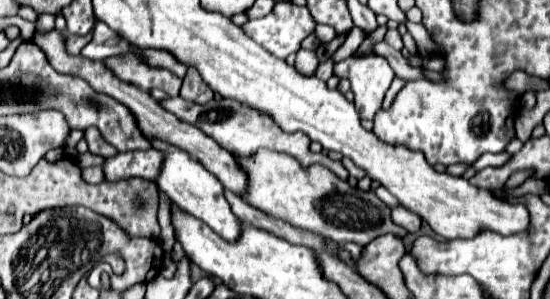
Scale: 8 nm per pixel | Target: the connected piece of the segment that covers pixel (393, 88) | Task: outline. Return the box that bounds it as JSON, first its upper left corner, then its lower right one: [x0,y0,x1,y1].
[382,77,406,109]

